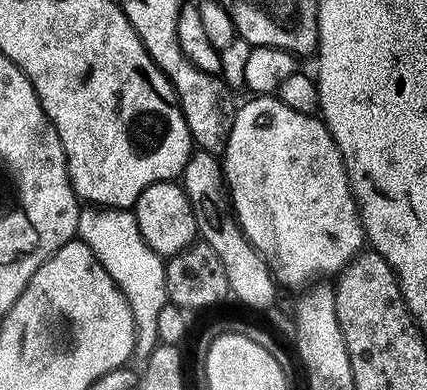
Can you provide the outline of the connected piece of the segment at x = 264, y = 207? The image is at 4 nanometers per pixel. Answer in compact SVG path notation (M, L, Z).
M253 95L233 115L233 126L225 144L223 172L243 235L268 263L278 286L304 290L318 279L329 279L341 272L366 248L361 211L349 186L345 160L320 116L291 111L276 95Z

